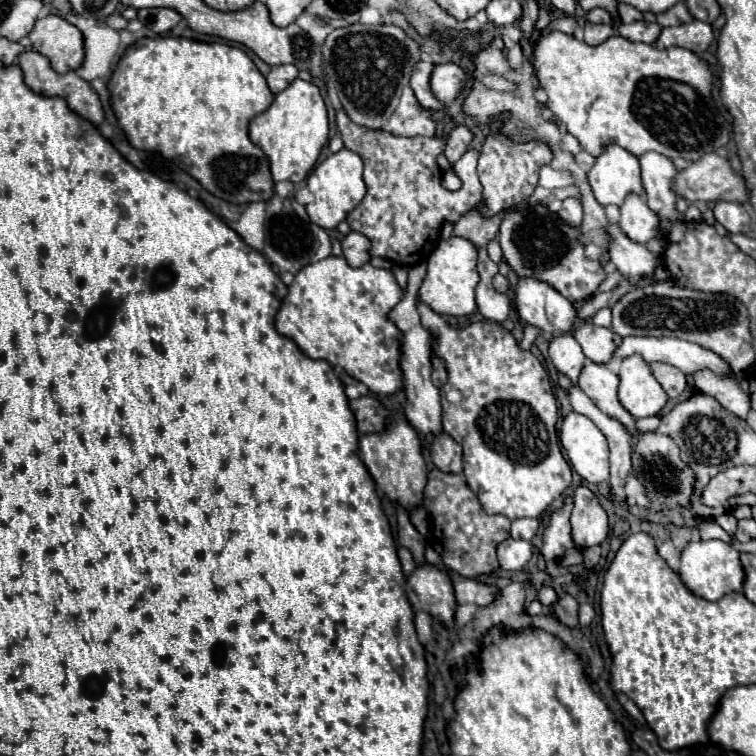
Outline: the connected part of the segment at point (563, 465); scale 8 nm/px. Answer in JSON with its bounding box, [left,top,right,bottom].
[418,300,572,520]

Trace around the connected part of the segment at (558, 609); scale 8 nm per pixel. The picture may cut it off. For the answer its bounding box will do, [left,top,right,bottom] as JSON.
[548,594,578,628]

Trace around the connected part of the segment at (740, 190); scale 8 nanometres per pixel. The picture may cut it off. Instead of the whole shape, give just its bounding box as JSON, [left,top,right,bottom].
[674,154,750,202]

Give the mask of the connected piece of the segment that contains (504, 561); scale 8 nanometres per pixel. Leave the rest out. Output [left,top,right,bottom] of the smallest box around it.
[498,538,532,572]

